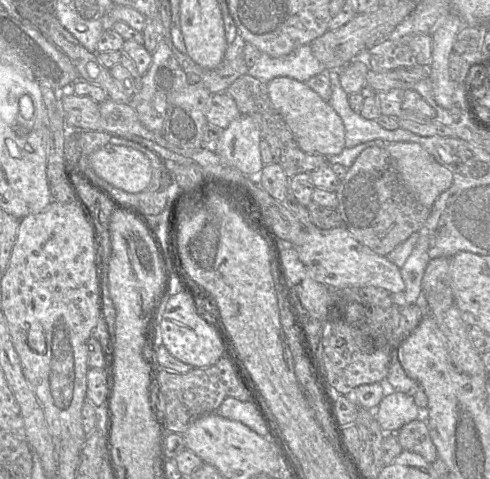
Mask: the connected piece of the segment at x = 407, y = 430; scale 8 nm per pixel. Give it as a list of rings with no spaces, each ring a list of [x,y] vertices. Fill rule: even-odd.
[[[424,418],[413,420],[404,425],[395,433],[395,436],[404,450],[415,452],[430,463],[439,458]]]

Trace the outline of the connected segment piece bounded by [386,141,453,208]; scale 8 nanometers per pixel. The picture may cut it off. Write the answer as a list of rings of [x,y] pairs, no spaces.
[[[389,142],[386,147],[408,192],[422,205],[432,208],[438,196],[453,181],[452,172],[416,142]]]

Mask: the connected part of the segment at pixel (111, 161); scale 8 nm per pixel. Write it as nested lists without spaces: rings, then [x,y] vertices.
[[[107,144],[97,149],[90,156],[90,165],[101,179],[128,193],[144,191],[152,176],[148,157],[122,145]]]

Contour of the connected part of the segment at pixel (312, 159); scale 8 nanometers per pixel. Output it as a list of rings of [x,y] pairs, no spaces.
[[[245,74],[237,78],[227,88],[226,93],[235,100],[241,114],[248,115],[257,122],[262,140],[265,140],[270,146],[273,163],[279,164],[289,178],[298,173],[310,173],[327,162],[326,156],[304,152],[298,146],[288,125],[271,103],[267,83]]]

